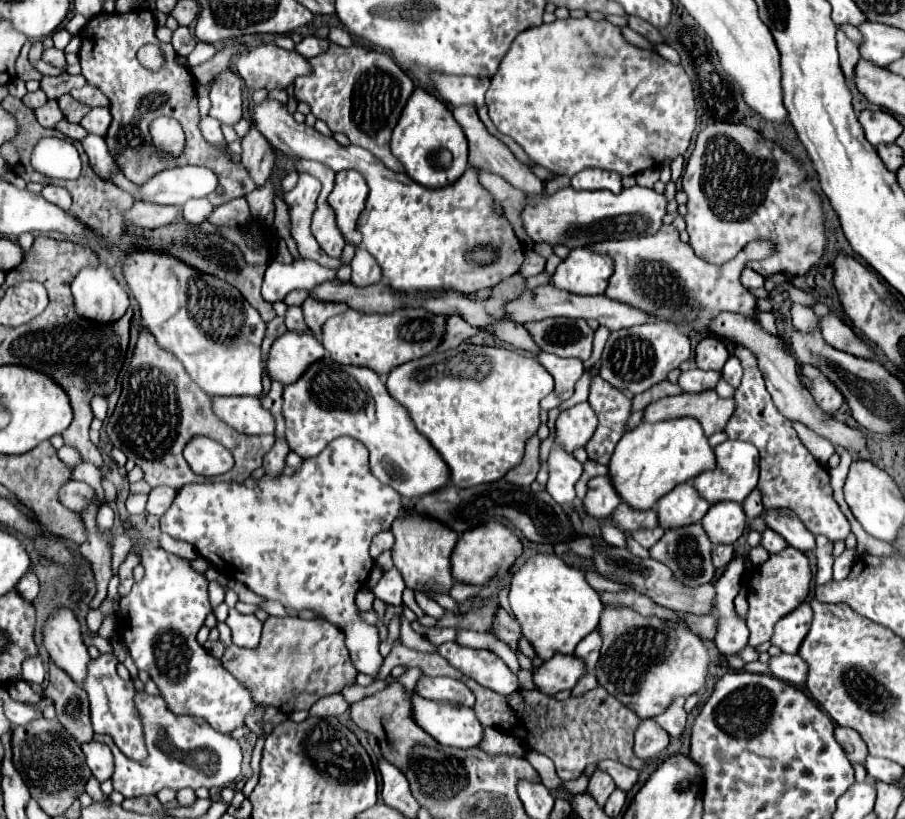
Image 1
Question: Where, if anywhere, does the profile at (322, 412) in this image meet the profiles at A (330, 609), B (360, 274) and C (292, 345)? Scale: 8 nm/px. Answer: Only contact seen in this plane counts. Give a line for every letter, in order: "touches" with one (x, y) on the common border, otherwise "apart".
A: touches (368, 458)
B: apart
C: touches (305, 370)

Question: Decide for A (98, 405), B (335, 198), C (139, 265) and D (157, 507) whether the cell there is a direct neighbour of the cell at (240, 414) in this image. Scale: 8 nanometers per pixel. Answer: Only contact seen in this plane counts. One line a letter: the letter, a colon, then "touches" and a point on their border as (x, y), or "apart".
A: apart
B: apart
C: touches (235, 395)
D: apart

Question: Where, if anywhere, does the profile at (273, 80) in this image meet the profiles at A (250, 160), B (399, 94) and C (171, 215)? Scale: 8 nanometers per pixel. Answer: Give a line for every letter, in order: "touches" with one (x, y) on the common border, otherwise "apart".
A: apart
B: touches (304, 74)
C: apart

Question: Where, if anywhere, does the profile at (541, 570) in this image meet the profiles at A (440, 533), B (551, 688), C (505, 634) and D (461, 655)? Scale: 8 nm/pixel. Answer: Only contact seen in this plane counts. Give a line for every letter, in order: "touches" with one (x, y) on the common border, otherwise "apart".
A: apart
B: touches (559, 653)
C: touches (520, 625)
D: apart

